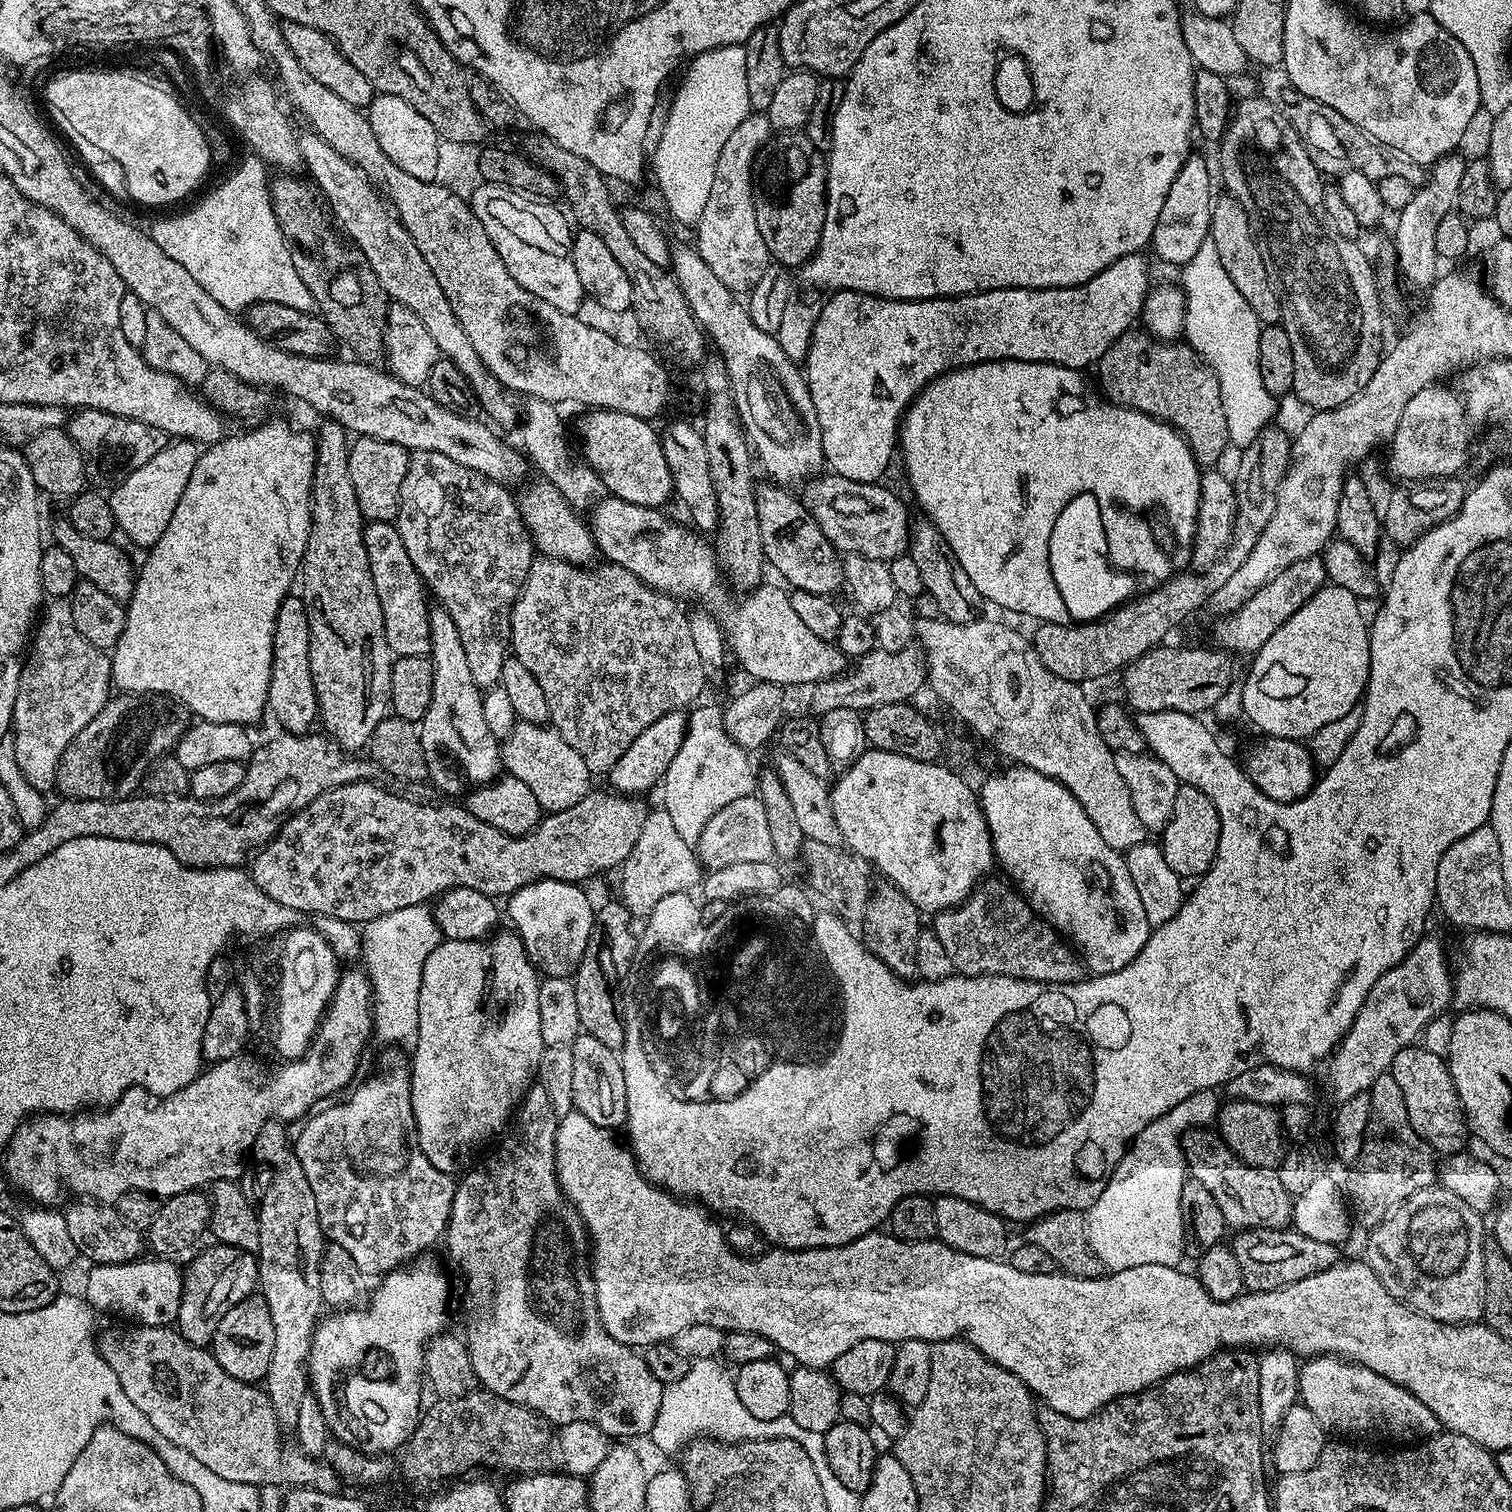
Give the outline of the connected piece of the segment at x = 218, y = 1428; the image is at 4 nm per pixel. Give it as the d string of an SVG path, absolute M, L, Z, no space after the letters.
M132 1326L124 1334L112 1333L110 1340L113 1344L105 1347L105 1356L117 1371L125 1394L136 1405L137 1410L156 1425L161 1437L169 1436L172 1442L188 1448L208 1467L243 1484L284 1484L283 1486L313 1488L323 1492L334 1492L341 1487L341 1477L331 1464L319 1464L319 1459L305 1454L284 1457L284 1448L280 1445L280 1420L276 1417L278 1412L268 1399L267 1391L251 1383L235 1380L219 1365L207 1347L199 1348L190 1343L172 1326Z

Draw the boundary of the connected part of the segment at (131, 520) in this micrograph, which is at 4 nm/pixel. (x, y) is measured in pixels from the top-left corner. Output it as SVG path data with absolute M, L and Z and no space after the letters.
M178 442L175 448L159 449L146 463L129 473L120 483L114 495L116 520L121 533L124 532L134 543L145 548L155 547L172 520L173 510L177 508L182 493L192 476L193 468L199 460L200 448L194 442Z

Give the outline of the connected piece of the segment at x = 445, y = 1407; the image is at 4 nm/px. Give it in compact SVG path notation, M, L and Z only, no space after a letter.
M473 1390L467 1392L465 1396L445 1399L437 1408L432 1408L429 1412L427 1409L423 1413L414 1434L402 1449L404 1457L399 1457L398 1468L402 1476L404 1472L405 1478L414 1487L436 1488L432 1490L440 1490L449 1482L471 1477L468 1475L478 1471L479 1468L489 1468L492 1472L516 1472L512 1474L547 1472L551 1467L549 1461L552 1458L552 1448L554 1452L554 1432L552 1434L551 1430L553 1431L539 1412L532 1411L524 1404L516 1404L513 1400L496 1396L487 1390Z

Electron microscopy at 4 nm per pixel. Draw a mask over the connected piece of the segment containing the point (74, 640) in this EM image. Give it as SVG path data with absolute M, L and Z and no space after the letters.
M56 598L52 605L43 613L38 627L34 632L34 644L36 640L36 665L32 673L27 673L20 689L20 696L16 699L16 713L12 716L15 724L80 724L83 728L76 730L76 736L82 734L84 727L91 723L92 719L105 711L107 707L108 691L114 688L113 657L107 651L94 646L84 635L74 620L72 601L68 598Z

